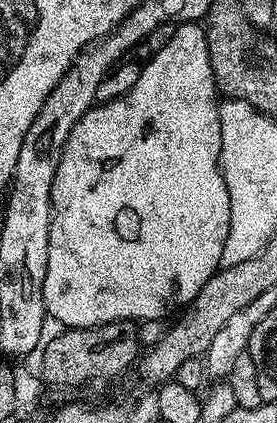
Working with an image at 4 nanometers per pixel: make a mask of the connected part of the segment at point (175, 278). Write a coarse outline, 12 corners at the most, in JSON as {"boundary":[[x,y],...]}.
{"boundary":[[206,29],[92,106],[51,193],[64,328],[166,319],[220,269]]}

